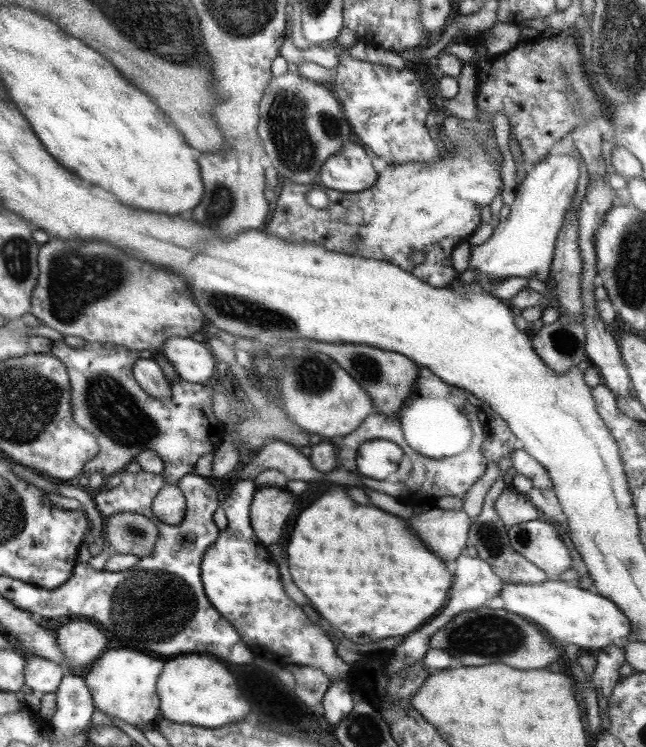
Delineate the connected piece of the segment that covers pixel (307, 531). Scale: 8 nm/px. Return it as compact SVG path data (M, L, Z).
M337 486L325 490L299 512L285 546L285 554L293 584L305 594L317 614L325 618L331 628L339 630L355 644L365 644L365 640L377 642L413 632L425 624L427 618L437 614L453 584L453 574L447 572L446 562L423 546L421 539L407 528L407 521L375 506L357 506Z

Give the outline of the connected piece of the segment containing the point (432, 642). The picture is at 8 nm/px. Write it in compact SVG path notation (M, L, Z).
M485 606L455 614L445 626L429 636L427 646L449 654L452 658L451 668L500 662L515 670L535 670L547 666L549 662L555 662L557 658L557 650L551 646L549 638L543 636L535 625L529 625L527 621L504 609L493 610Z

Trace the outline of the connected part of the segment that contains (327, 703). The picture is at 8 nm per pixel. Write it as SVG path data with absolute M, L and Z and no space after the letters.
M341 681L331 682L321 699L321 704L326 722L331 725L339 724L353 710L350 686Z

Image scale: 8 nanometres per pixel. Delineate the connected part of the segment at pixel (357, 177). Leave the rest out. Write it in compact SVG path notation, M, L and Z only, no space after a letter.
M345 142L323 163L316 182L340 193L354 193L369 189L377 177L363 146Z

